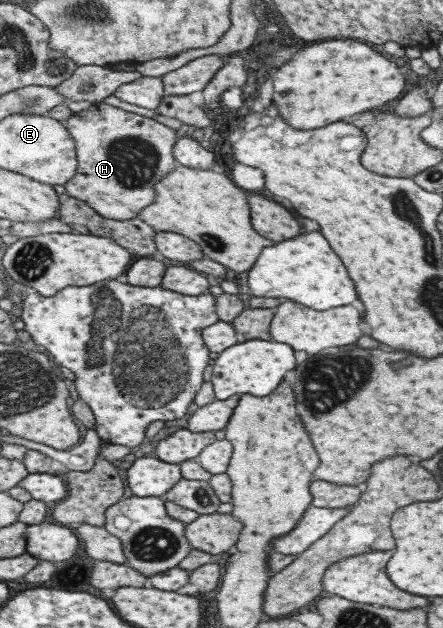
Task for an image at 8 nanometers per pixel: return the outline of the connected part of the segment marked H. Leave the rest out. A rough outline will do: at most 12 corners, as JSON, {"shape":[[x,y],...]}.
{"shape":[[102,101],[71,113],[64,194],[124,221],[176,165],[175,131]]}

